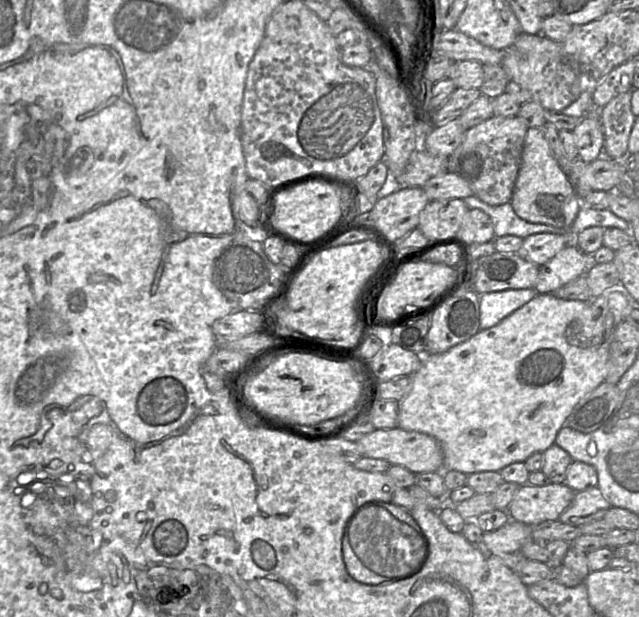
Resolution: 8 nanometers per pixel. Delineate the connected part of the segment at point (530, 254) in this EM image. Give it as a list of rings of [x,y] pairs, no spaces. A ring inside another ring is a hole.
[[[536,233],[523,239],[518,256],[542,266],[568,244],[567,235]]]

